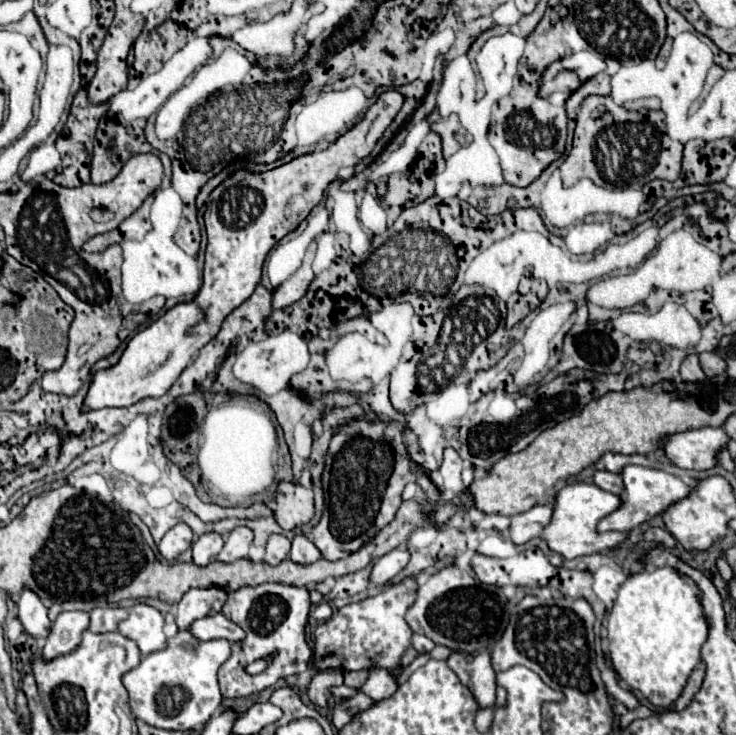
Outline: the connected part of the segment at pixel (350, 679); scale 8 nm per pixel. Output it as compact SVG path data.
M356 670L356 672L344 672L344 684L346 686L362 686L368 678L368 670Z

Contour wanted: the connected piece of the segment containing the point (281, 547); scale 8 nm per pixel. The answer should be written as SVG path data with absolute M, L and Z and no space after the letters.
M272 534L272 536L268 538L268 544L266 544L264 562L268 562L268 564L278 564L278 562L282 562L284 558L288 558L288 552L290 552L290 538L284 536L284 534Z

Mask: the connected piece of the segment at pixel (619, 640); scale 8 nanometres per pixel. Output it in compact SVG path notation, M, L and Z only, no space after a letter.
M670 566L626 578L608 614L606 630L614 670L656 708L670 708L680 696L690 672L700 662L700 648L708 638L696 584Z

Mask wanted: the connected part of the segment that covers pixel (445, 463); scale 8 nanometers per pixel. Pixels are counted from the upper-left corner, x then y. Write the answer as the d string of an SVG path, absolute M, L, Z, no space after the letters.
M446 448L444 460L440 464L440 474L442 474L446 490L452 490L456 494L460 494L464 490L460 472L462 472L462 458L458 456L458 452L454 448Z

